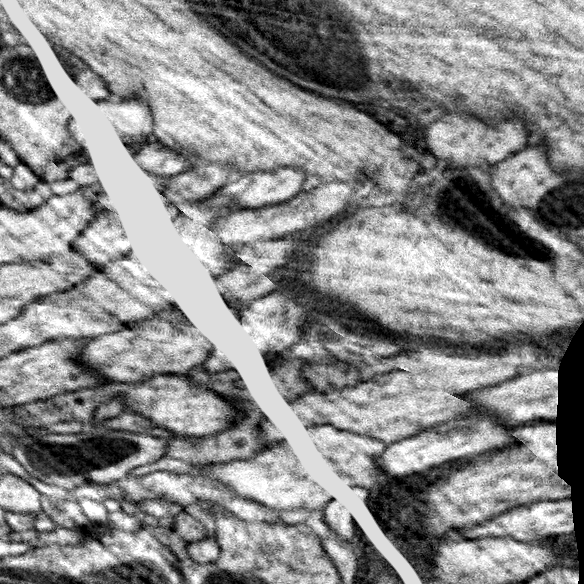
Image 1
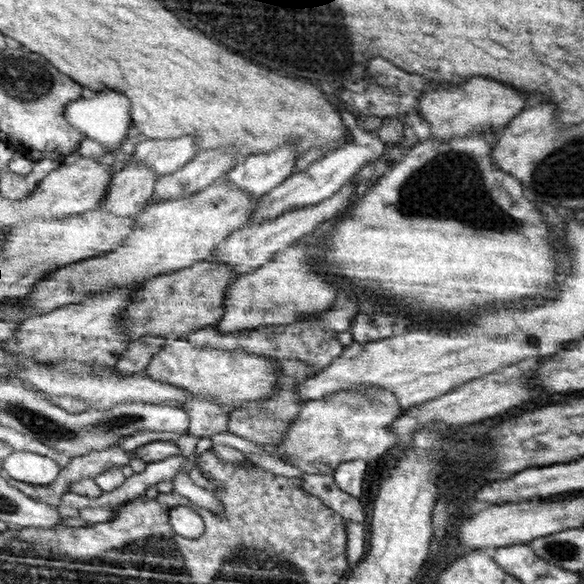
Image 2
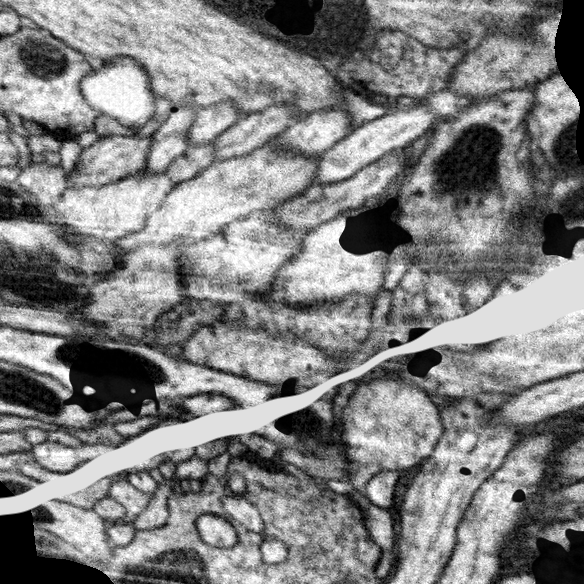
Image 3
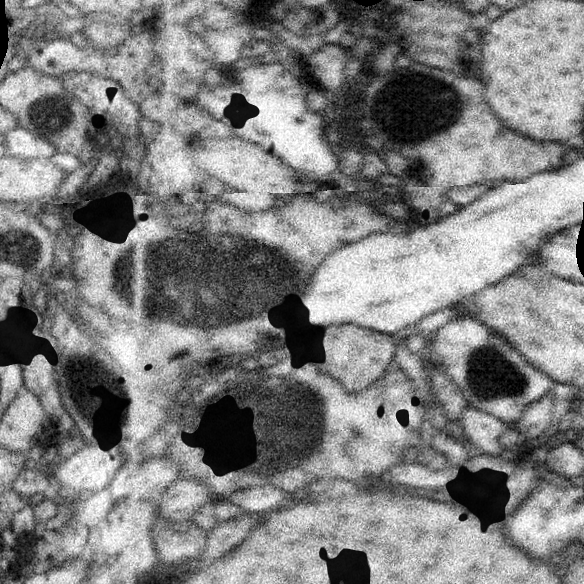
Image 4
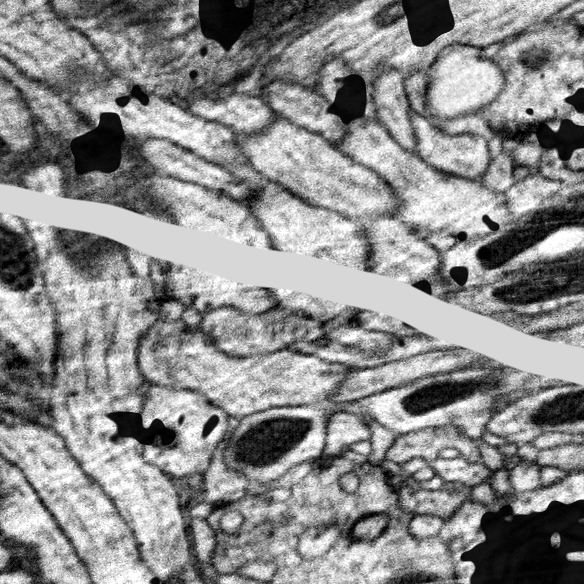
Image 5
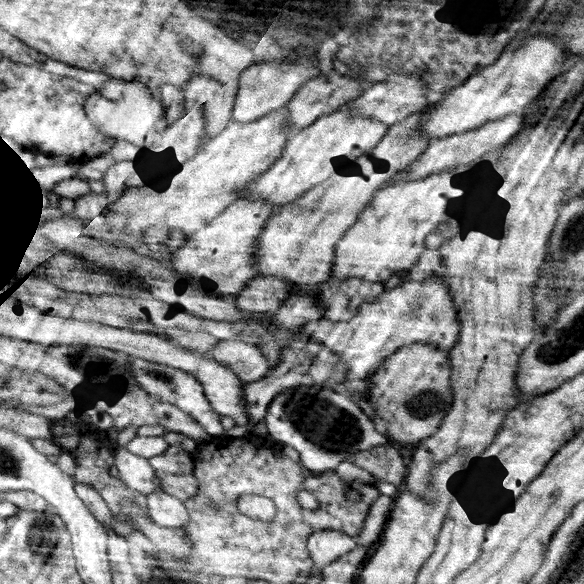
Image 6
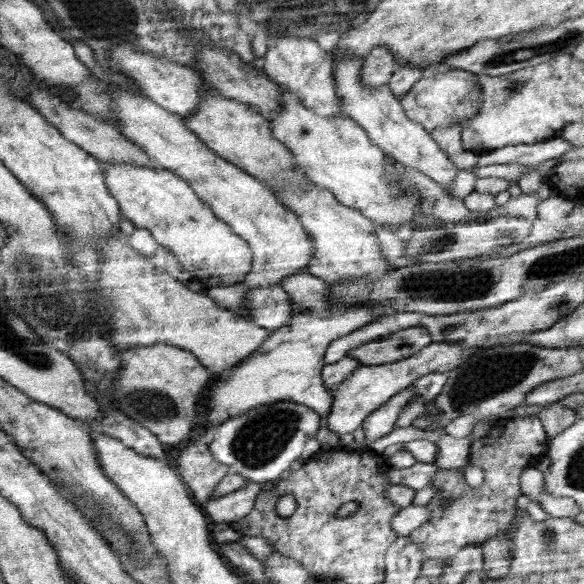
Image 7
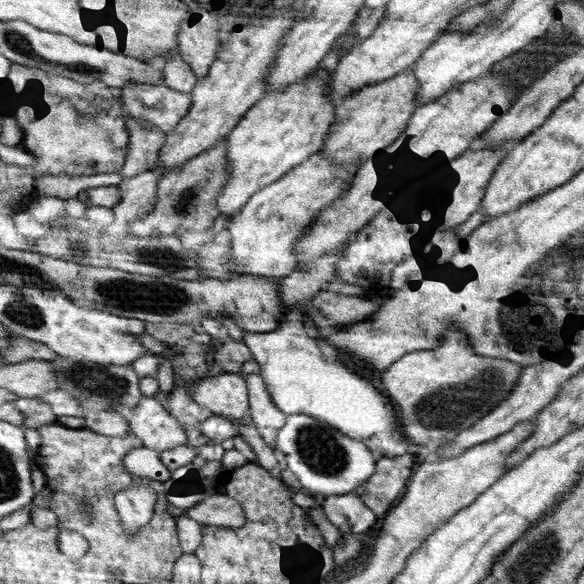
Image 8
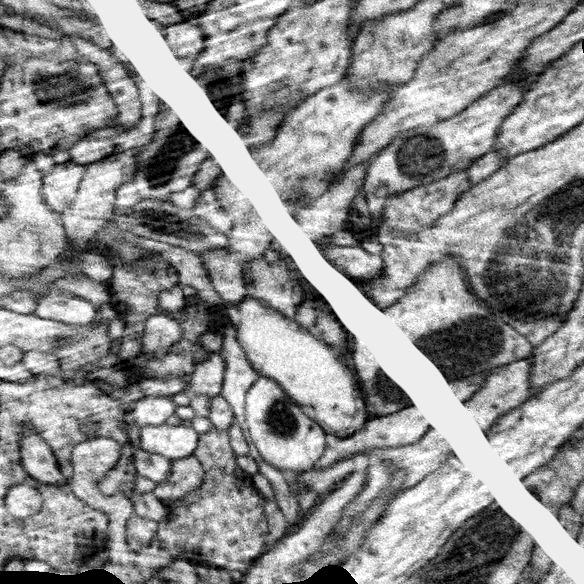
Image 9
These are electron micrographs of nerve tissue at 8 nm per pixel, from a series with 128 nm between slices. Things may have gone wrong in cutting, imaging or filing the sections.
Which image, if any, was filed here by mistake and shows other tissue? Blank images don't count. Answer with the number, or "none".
4

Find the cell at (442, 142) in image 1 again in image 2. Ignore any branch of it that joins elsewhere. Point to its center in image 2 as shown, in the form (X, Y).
(480, 106)

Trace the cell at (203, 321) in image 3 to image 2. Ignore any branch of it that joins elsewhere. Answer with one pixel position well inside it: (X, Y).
(138, 355)

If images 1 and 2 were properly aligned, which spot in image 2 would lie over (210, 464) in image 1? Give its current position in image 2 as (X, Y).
(217, 433)

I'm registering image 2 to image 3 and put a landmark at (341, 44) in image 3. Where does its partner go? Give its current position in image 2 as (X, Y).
(322, 63)

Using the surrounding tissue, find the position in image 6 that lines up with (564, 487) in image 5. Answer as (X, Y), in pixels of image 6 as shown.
(22, 464)

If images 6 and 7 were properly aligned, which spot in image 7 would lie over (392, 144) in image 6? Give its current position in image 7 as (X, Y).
(198, 152)

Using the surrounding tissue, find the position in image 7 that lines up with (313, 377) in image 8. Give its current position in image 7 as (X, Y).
(270, 367)

